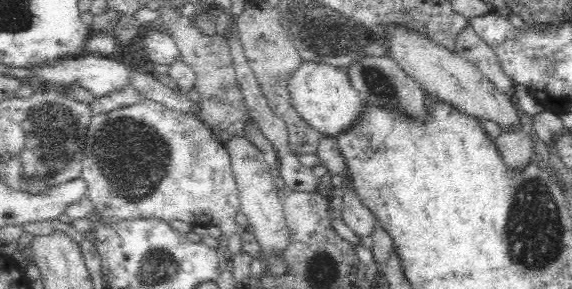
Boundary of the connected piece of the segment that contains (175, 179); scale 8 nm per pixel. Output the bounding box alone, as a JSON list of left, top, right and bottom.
[82,100,240,261]

